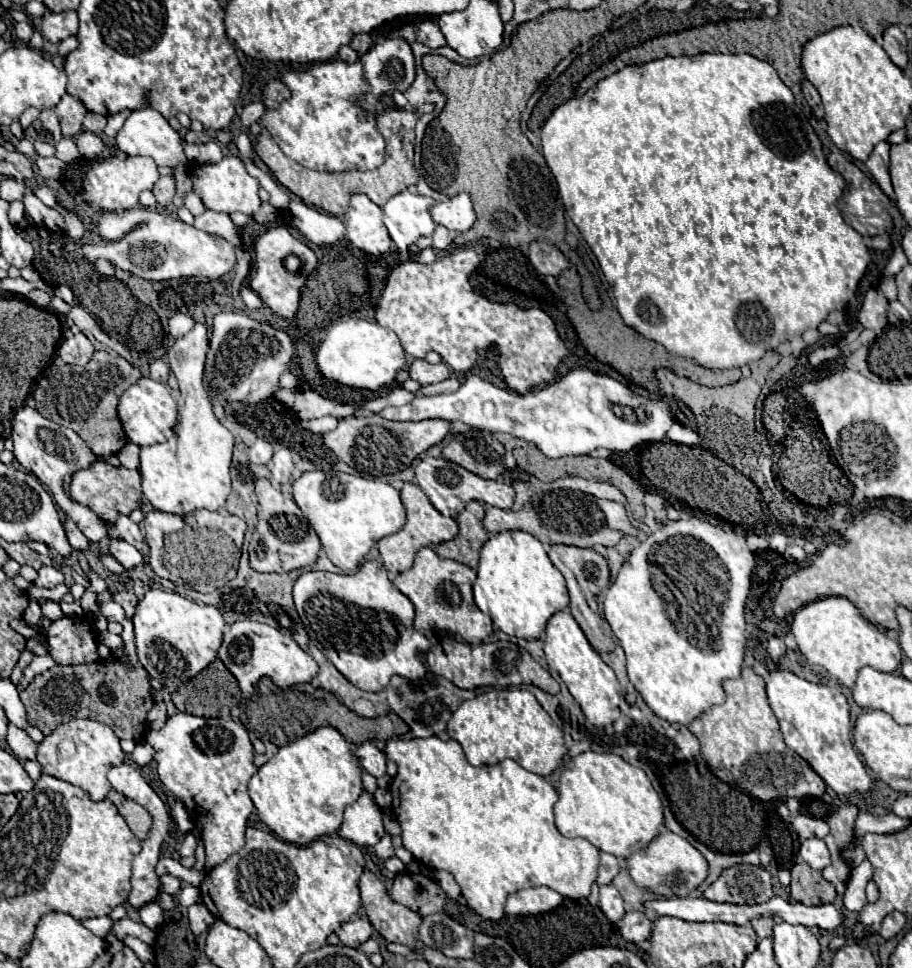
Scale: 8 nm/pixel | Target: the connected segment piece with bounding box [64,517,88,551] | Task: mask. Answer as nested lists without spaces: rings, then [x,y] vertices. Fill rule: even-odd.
[[[66,517],[66,519],[64,519],[64,527],[66,527],[66,537],[68,537],[68,541],[70,541],[72,549],[88,551],[88,539],[84,537],[84,533],[76,527],[76,523],[74,523],[70,517]]]

